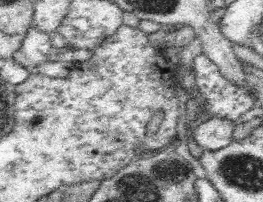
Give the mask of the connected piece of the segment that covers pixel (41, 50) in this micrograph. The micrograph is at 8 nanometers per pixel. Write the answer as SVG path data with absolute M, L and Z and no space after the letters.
M30 27L25 34L24 40L19 48L20 56L24 58L22 67L28 70L28 73L38 73L36 66L48 62L52 43L48 33L42 32L36 27Z

